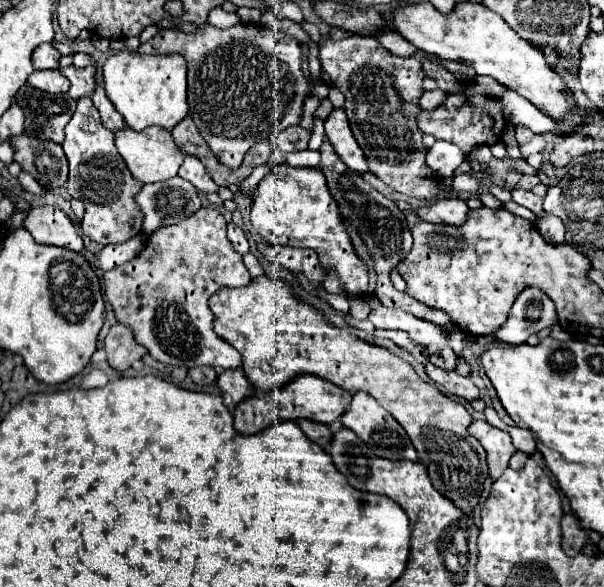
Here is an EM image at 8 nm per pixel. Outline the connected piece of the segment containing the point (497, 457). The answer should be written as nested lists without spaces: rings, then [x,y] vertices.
[[[474,420],[468,432],[472,432],[480,440],[480,444],[484,446],[490,478],[496,480],[508,468],[510,456],[516,452],[514,444],[510,440],[510,434],[494,428],[486,420]]]

